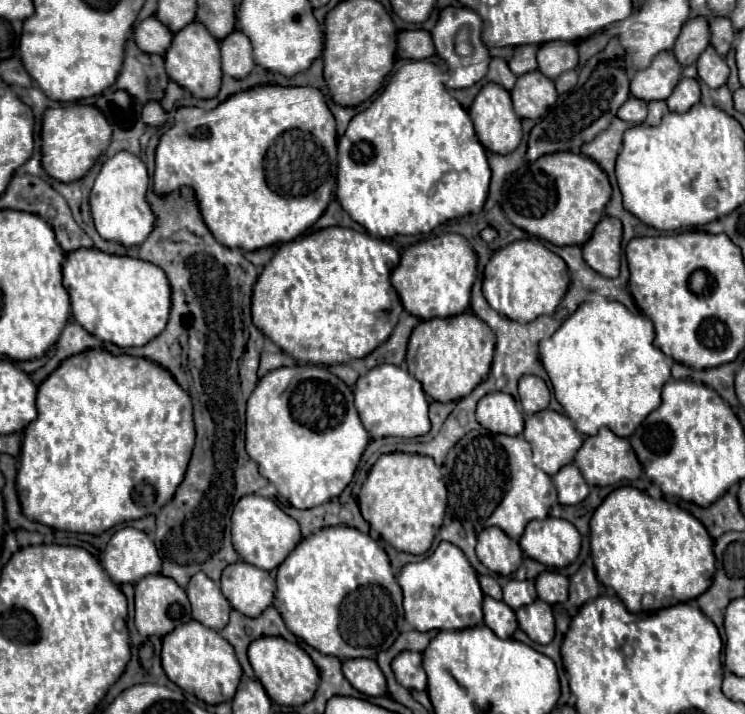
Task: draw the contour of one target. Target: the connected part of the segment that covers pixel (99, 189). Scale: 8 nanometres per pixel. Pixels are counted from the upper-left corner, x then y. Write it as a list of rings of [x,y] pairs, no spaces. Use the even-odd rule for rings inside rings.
[[[121,151],[103,163],[99,177],[91,189],[91,213],[95,227],[103,239],[119,241],[125,247],[137,247],[145,241],[153,229],[153,213],[145,201],[147,185],[147,167],[139,157]]]

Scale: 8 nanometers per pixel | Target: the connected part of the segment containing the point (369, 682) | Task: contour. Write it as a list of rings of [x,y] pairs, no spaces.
[[[345,659],[343,661],[343,675],[349,679],[349,683],[361,691],[363,695],[377,697],[387,693],[385,677],[373,659]]]

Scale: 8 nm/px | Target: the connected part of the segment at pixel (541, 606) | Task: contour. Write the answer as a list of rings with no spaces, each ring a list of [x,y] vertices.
[[[535,599],[531,605],[519,607],[517,611],[518,626],[533,639],[535,643],[551,643],[555,635],[555,623],[553,623],[553,609],[541,599]]]

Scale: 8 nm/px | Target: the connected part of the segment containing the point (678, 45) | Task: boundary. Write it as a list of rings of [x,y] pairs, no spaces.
[[[699,15],[687,21],[683,25],[683,33],[679,33],[679,41],[675,41],[675,57],[681,65],[691,65],[697,61],[697,57],[703,53],[703,49],[709,45],[709,23],[707,17]]]

